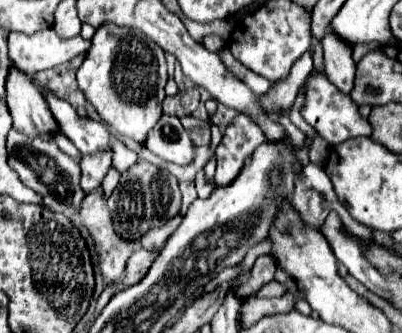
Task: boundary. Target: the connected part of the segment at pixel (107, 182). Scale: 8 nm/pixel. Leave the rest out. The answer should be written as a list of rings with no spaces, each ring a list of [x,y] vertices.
[[[109,170],[109,172],[107,172],[107,176],[105,176],[105,180],[103,180],[103,184],[101,184],[101,186],[103,186],[103,190],[105,190],[105,192],[103,192],[103,196],[105,196],[105,198],[109,198],[109,196],[111,196],[113,188],[117,186],[117,182],[119,182],[119,174],[117,174],[115,170]]]

